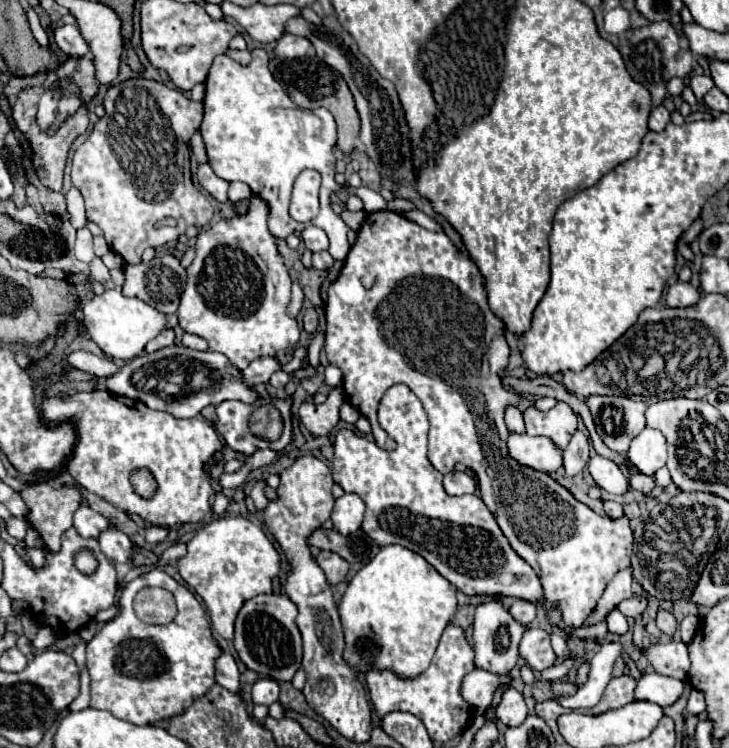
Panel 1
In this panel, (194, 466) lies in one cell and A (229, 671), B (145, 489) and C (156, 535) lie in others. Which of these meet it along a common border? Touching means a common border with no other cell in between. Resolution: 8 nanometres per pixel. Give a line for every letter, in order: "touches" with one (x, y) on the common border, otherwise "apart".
A: apart
B: touches (134, 487)
C: touches (159, 525)

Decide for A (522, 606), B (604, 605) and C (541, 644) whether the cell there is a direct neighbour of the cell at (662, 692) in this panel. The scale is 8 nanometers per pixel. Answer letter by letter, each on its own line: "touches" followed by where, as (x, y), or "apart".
A: apart
B: apart
C: apart

